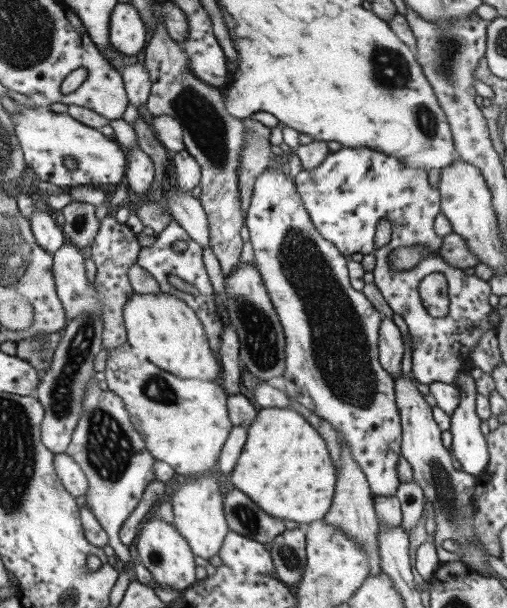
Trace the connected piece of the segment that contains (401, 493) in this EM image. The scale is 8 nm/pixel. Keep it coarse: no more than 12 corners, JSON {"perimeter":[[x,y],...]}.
{"perimeter":[[413,481],[399,483],[399,500],[405,533],[424,513],[422,489]]}

